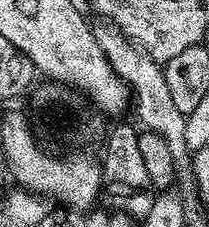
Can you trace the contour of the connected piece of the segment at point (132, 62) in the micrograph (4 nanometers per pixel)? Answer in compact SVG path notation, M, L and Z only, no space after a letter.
M103 22L100 25L100 28L94 29L95 37L109 66L113 66L113 70L127 85L130 95L133 97L133 104L135 100L135 112L139 115L140 120L138 123L140 125L143 123L142 127L148 132L161 134L161 138L165 138L165 142L169 142L169 150L173 150L176 169L183 170L183 167L186 164L188 167L189 164L189 151L185 142L187 117L181 110L177 110L177 106L173 103L173 97L169 95L169 86L165 82L165 74L160 61L145 55L136 44L131 43L118 28L110 23Z

